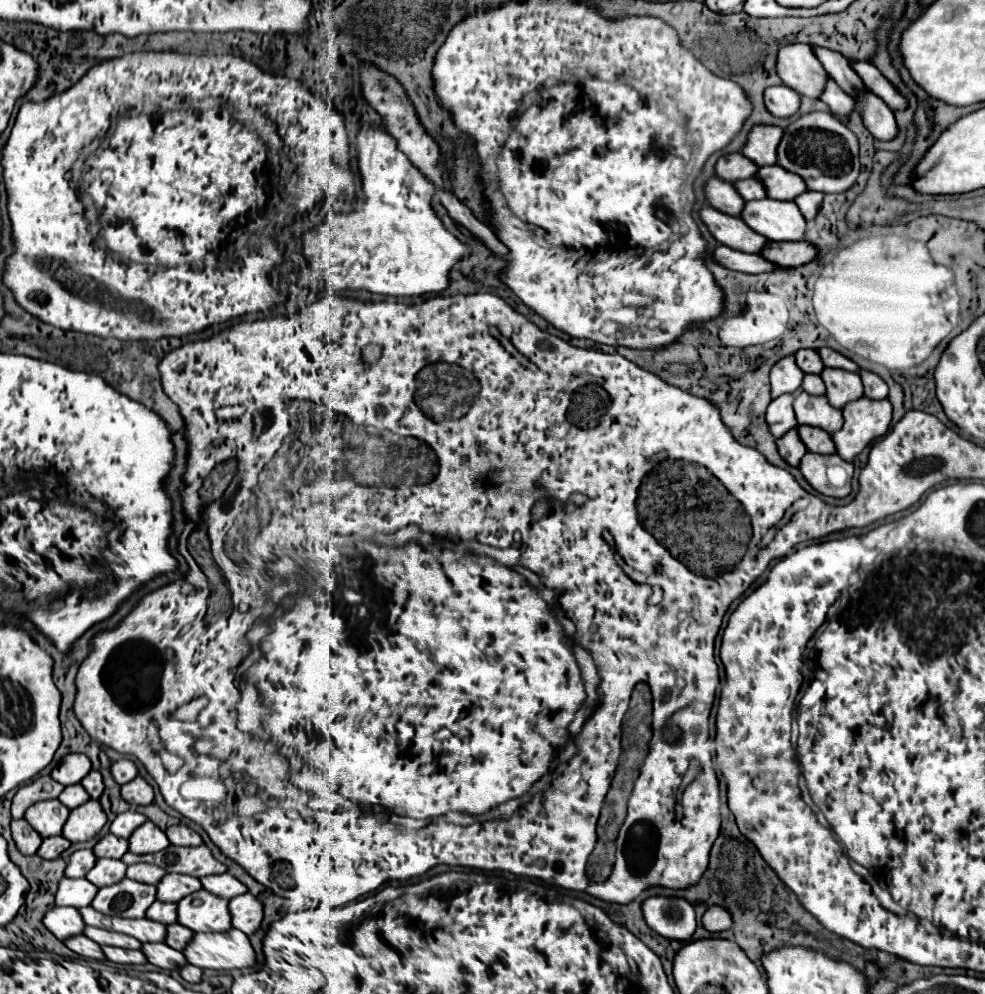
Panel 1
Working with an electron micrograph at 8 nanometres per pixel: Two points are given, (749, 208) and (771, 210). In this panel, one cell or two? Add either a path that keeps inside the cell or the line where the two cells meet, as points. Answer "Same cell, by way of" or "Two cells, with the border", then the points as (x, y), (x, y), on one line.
Same cell, by way of (760, 206)

